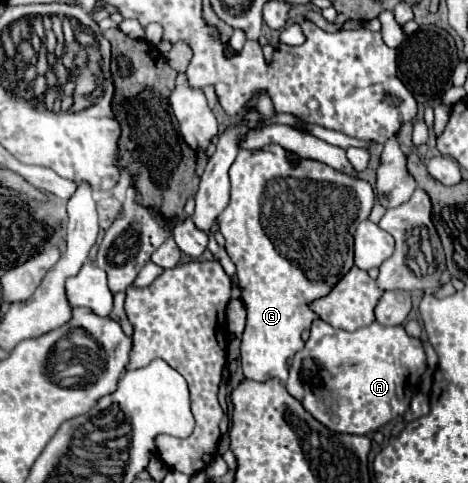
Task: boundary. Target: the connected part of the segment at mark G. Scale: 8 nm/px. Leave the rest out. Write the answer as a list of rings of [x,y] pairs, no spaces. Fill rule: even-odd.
[[[272,146],[274,152],[240,150],[230,166],[230,204],[218,216],[220,232],[226,238],[226,252],[236,264],[236,278],[242,290],[248,318],[242,334],[242,370],[244,376],[256,382],[288,378],[290,358],[302,348],[302,330],[318,318],[308,304],[314,298],[326,296],[332,286],[352,266],[352,234],[356,226],[368,218],[376,196],[374,188],[358,178],[340,174],[334,168],[302,158],[282,146]]]

